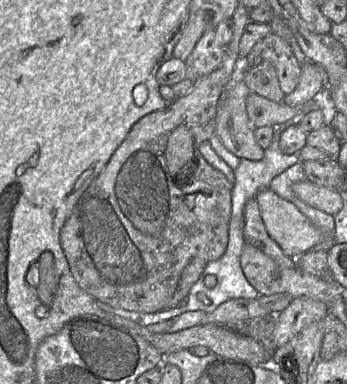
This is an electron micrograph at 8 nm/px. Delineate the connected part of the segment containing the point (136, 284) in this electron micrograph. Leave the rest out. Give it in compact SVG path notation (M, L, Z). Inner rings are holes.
M223 66L215 70L211 74L200 78L193 83L191 91L184 97L175 99L175 102L170 104L169 107L152 112L141 118L131 129L125 140L114 152L105 168L101 171L99 176L90 184L78 200L73 212L66 220L60 232L60 241L67 261L70 266L71 273L78 283L78 285L85 290L88 294L96 298L102 303L109 304L115 308L121 308L128 311L140 313L155 313L167 308L174 292L178 286L182 271L184 268L196 257L203 258L208 262L218 260L223 256L229 242L229 225L232 216L232 187L226 176L219 170L213 168L201 155L199 147L201 143L208 141L216 130L216 119L218 112L218 101L224 89L227 89L230 83L231 76L228 76ZM178 126L185 126L192 133L194 138L194 156L195 163L193 165L190 183L192 178L197 179L196 183L192 184L185 190L177 187L169 173L165 150L167 146L167 139L171 132Z

